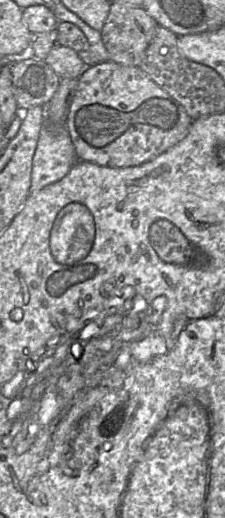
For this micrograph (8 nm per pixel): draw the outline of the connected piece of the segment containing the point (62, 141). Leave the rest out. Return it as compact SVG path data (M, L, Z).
M44 123L32 161L30 194L37 193L44 187L61 180L77 161L80 160L77 158L74 145L71 142L67 125L56 127Z

